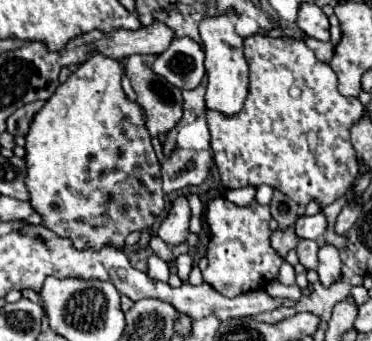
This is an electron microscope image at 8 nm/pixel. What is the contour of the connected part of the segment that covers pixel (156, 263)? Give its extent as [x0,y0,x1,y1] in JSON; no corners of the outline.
[147,254,169,282]

